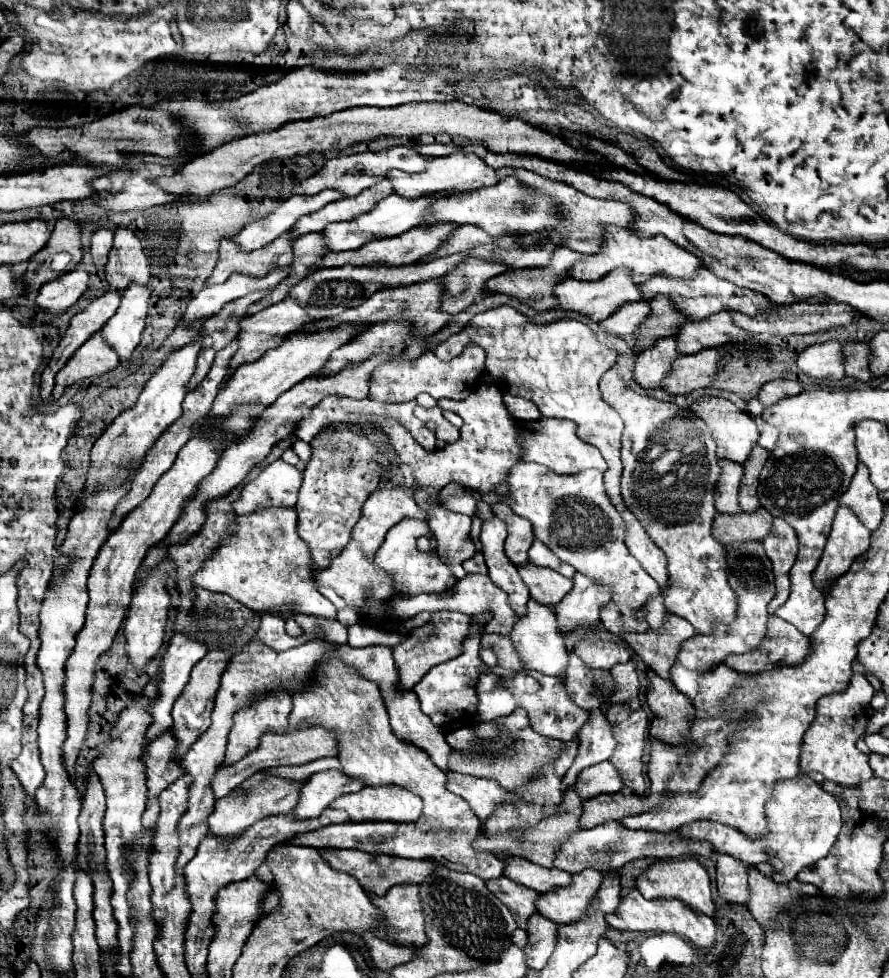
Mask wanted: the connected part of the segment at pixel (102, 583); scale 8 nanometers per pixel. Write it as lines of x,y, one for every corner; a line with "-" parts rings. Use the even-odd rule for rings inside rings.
243,404
227,416
213,418
213,430
209,430
209,432
219,432
221,436
217,440
209,438
207,434
191,438
177,454
177,460
169,468
169,472
165,472
159,478
159,482
155,484
155,488
147,496
147,500
143,500
133,512
129,512
121,520
121,524
109,534
109,538
105,540
105,546
101,546
101,550
93,562
93,568
89,572
89,580
87,580
89,604
87,604
87,612
85,612
85,624
79,630
79,634
75,638
75,648
65,664
65,684
63,684
63,692
65,692
63,712
67,718
67,738
65,738
63,748
61,748
61,760
63,760
63,766
65,766
73,786
77,786
77,782
79,782
77,772
75,772
75,760
77,760
77,754
83,746
87,726
89,726
87,710
91,704
91,686
95,680
95,664
101,658
101,654
105,654
111,648
113,638
115,638
115,634
125,618
125,606
129,604
129,590
133,590
135,572
141,564
141,558
145,558
145,550
149,550
149,546
153,546
153,542
159,542
161,538
165,538
167,532
173,528
173,524
181,518
183,508
197,496
201,480
215,470
223,450
241,442
243,438
247,438
255,430
255,426
261,420
261,416
251,416
251,412
249,412
255,406
257,404

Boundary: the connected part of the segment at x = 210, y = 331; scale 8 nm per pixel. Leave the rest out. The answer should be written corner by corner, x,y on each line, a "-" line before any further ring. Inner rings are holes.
261,290
261,292
253,292
253,294
247,294
245,298
237,298
229,304
225,304
221,308
221,312
217,312
215,316
207,318
205,324
203,324
203,330
201,330
201,352
199,352
199,358
197,358
197,368
195,368
195,376
193,376
193,386
197,386
203,376
209,372
209,366
215,358
215,354
227,346
233,338
239,336
241,332
241,326
239,322
247,316
247,308
265,298
271,290

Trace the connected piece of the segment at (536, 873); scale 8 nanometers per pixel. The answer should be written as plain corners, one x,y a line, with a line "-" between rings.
513,858
513,862
509,862
509,866
505,866
503,874
507,878
511,878
513,882
519,882
527,888
533,888
541,894
559,888
559,886
569,886
571,884
571,874
557,870
557,868
543,868
537,864
531,864
529,860
523,858

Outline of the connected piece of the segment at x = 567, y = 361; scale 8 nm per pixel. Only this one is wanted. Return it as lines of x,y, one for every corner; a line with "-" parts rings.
499,306
473,316
473,320
459,334
453,334
445,342
441,342
435,348
435,354
437,358
447,360
461,354
461,350
467,344
477,344
487,352
487,360
485,360
487,372
495,378
495,384
503,392
535,402
543,416
573,420
577,424
577,436
583,442
599,448
599,452
607,462
607,470
603,472
605,490
627,526
625,544
629,552
641,562
643,570
649,572
659,586
667,586
669,576
667,576
665,554
661,548
655,546
655,542
649,538
641,522
623,504
621,490
619,490
619,480
623,470
619,458
623,422
617,410
613,410
603,400
599,390
600,379
609,370
609,366
613,366
617,360
617,350
609,348
607,344
601,344
597,340
597,334
579,320
561,318
555,320
553,324
535,324
529,316
521,314
513,306

